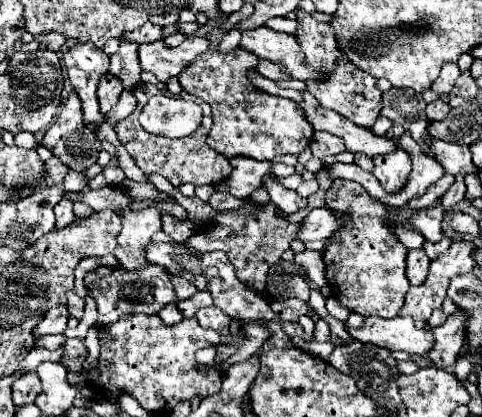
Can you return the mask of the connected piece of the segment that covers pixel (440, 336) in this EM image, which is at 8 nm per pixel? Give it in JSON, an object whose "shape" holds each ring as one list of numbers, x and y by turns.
{"shape":[[456,310,454,316,450,316,446,320,446,324,432,328,434,332,434,346,432,350,426,354,426,358,430,360,430,364,434,364,436,368,448,368,456,362,458,350,464,344,466,338,466,320,464,320,464,312]]}

